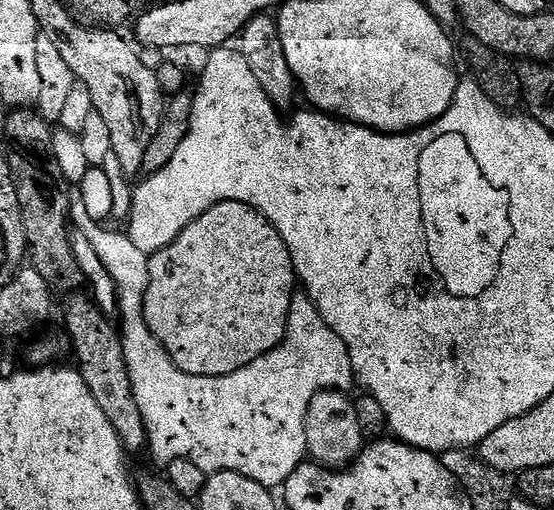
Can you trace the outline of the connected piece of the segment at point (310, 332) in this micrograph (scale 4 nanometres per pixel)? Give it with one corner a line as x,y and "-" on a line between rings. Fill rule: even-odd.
80,197
71,198
70,217
73,226
78,226
77,230
81,235
88,237
92,249
96,249
100,265
108,269
108,277
112,277
116,285
118,298
116,319
120,324
124,361
128,365
132,393
136,397
136,405
140,407
140,417
144,419
148,455
151,455
159,465
177,459
191,459
207,473
231,471
240,473
265,487
281,488
307,458
306,418
308,405
312,405
312,397
316,397
321,391
346,393
350,391
350,386
352,388
355,386
354,370
346,343
340,341
340,337
327,325
324,317
320,317
314,302
305,293
296,293
288,309
286,335
276,349
264,353
259,359
252,361
252,365
236,369
236,373
216,377
184,373
172,361
164,345
156,341
156,337
146,324
144,301
150,280
150,256
144,253
144,249
132,245
129,234
122,232
121,235
118,231
109,231
109,226
92,221

